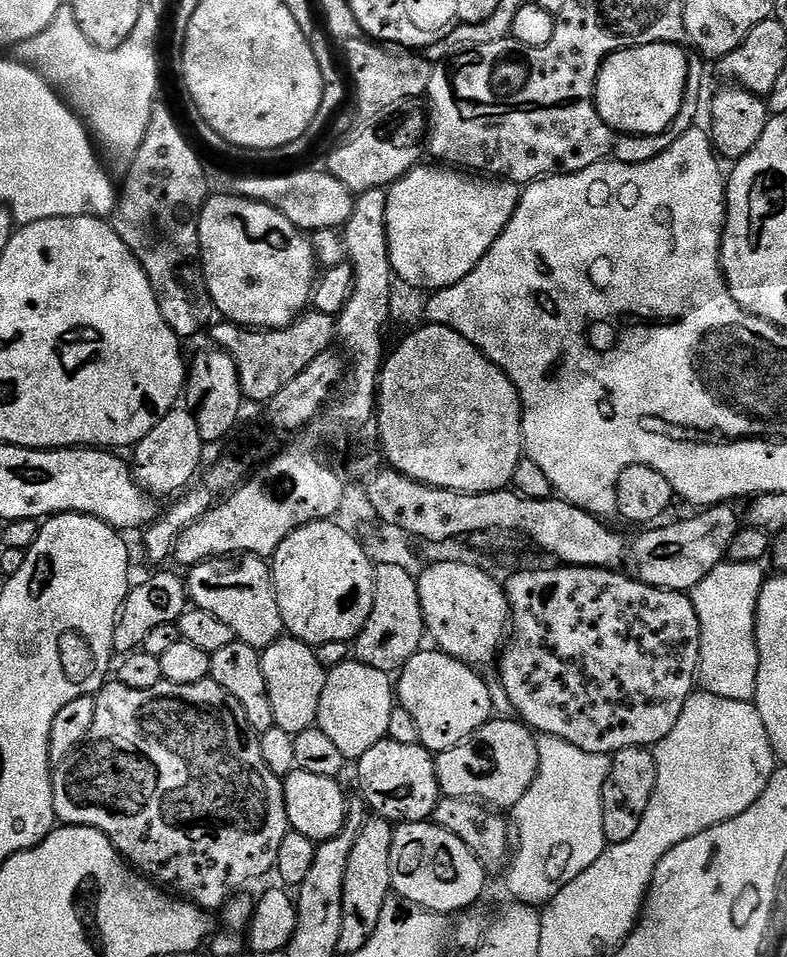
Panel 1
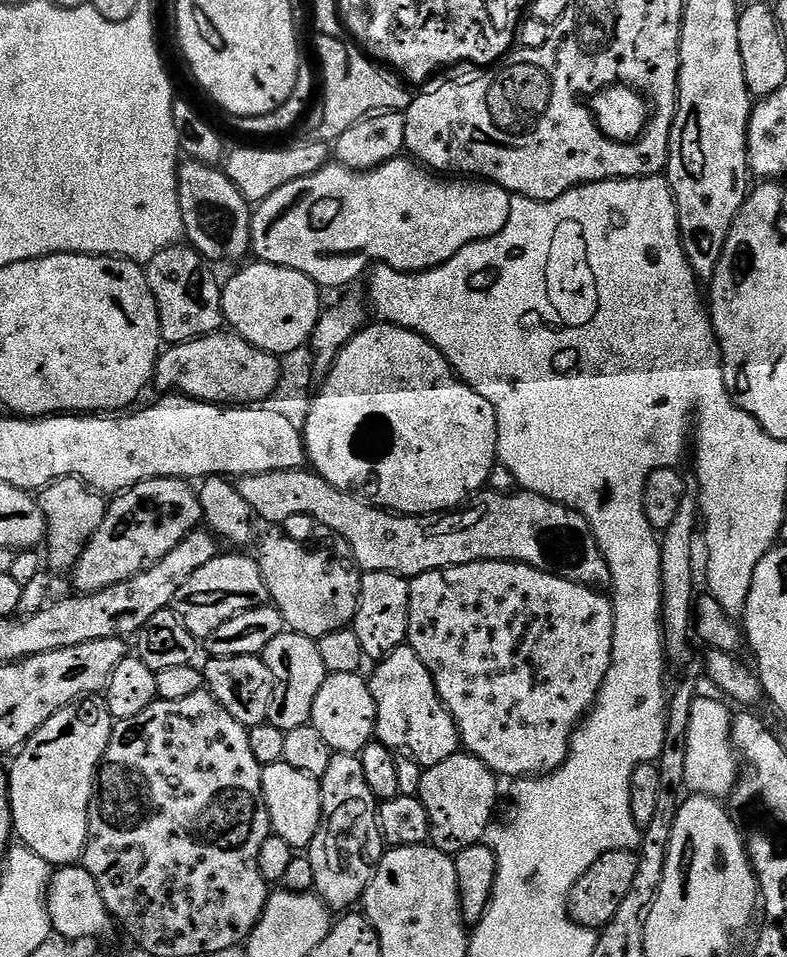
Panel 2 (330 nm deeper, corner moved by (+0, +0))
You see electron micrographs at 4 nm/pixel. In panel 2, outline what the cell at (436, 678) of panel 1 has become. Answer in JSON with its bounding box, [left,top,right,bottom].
[367,647,461,767]

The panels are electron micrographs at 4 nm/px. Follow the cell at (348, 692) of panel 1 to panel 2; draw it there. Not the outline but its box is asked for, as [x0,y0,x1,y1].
[311,674,376,754]

